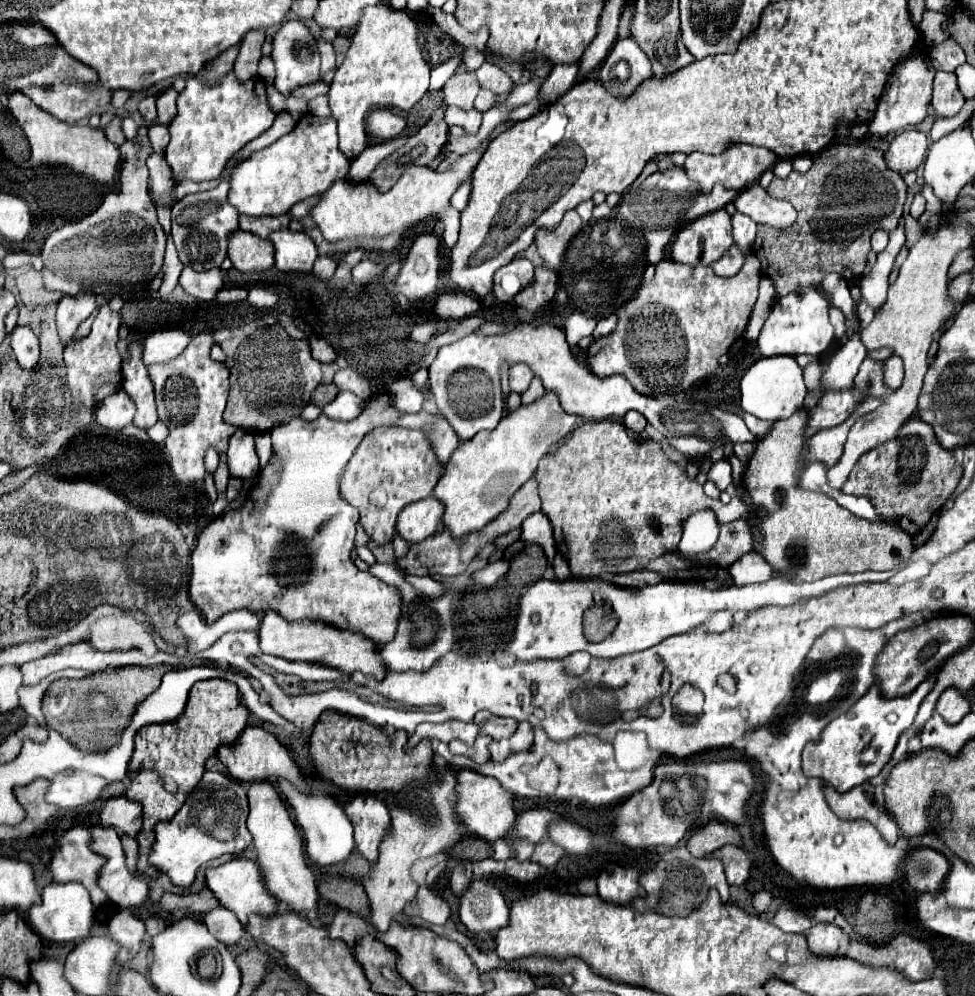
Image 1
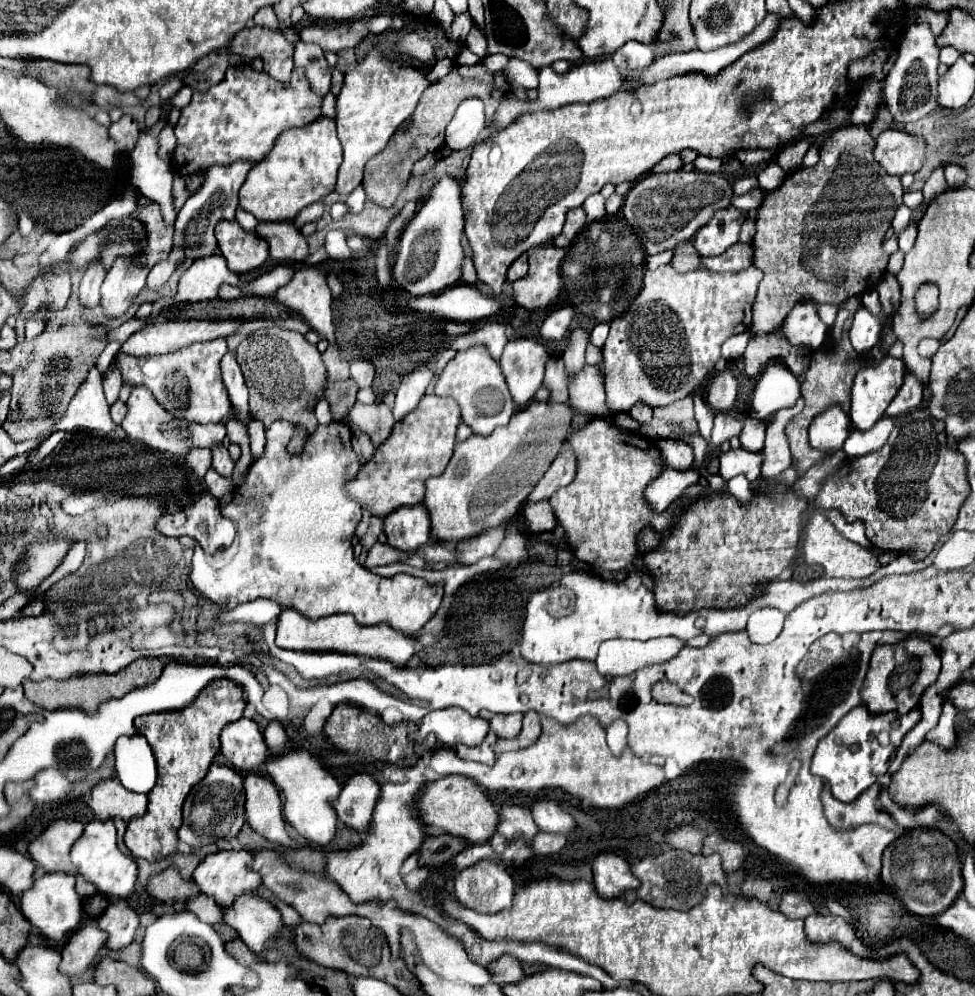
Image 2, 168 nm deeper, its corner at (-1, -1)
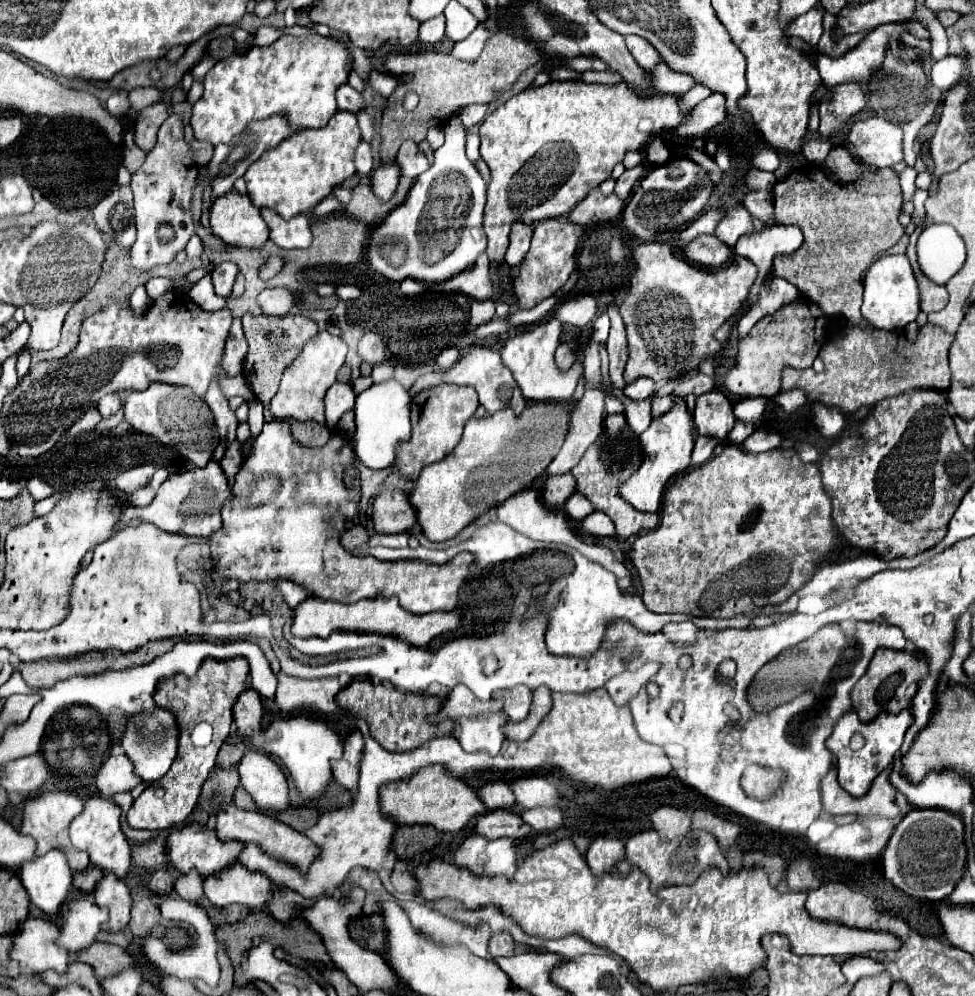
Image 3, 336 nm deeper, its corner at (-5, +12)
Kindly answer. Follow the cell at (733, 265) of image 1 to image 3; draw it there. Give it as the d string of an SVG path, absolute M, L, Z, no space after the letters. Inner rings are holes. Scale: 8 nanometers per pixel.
M698 236L686 246L680 246L688 260L700 266L722 266L732 256L732 248L722 244L716 236Z

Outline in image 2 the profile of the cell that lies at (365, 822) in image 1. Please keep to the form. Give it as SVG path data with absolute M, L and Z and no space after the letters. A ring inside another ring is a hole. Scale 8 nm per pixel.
M356 773L348 777L340 795L334 801L338 819L356 831L364 831L370 823L378 793L380 785L368 773Z

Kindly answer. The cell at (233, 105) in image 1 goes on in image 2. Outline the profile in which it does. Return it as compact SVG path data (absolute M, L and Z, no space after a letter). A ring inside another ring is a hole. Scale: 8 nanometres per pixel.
M232 65L222 83L200 93L194 91L190 105L182 109L176 125L178 145L174 151L176 163L190 175L206 171L214 163L228 165L236 159L262 161L276 139L290 127L304 127L320 117L322 97L310 91L310 83L302 69L292 71L288 83L272 79L266 71L256 71L246 65Z

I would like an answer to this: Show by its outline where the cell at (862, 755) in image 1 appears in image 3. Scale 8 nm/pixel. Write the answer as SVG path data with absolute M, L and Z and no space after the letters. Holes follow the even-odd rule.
M854 710L846 712L846 716L842 716L842 720L838 720L838 724L834 726L834 732L830 734L830 738L826 740L826 748L836 756L836 766L838 766L838 782L840 786L852 796L852 798L860 798L868 792L872 780L894 760L894 754L900 750L902 740L904 740L904 732L910 728L910 724L914 722L914 716L910 710L902 710L898 714L892 712L882 712L880 716L876 716L874 720L870 720L870 724L860 724L858 714ZM854 734L862 734L864 736L864 746L860 750L852 750L850 748L850 738Z

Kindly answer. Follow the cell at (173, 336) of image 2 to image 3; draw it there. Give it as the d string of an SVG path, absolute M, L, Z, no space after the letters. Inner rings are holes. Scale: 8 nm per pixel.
M272 288L258 294L258 304L266 316L284 316L292 306L296 306L296 294L286 288Z

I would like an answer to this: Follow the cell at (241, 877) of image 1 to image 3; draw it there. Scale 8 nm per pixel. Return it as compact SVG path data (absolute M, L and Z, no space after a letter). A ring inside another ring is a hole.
M196 824L186 826L182 830L174 830L168 836L168 856L170 856L172 866L180 874L186 874L186 872L190 872L194 868L194 870L200 872L202 878L216 876L218 872L234 866L238 862L238 856L242 854L242 848L244 848L242 842L224 842L224 840L220 840L216 836L214 830L206 830L206 828L200 828Z

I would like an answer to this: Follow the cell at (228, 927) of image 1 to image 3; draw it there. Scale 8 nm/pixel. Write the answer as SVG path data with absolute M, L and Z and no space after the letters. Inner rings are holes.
M188 872L188 874L180 874L174 882L176 892L180 894L180 898L196 902L202 898L204 888L202 888L202 876L198 876L198 872Z

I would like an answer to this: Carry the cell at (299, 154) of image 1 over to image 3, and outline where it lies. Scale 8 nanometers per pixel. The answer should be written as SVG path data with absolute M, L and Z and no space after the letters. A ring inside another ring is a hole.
M336 110L324 128L298 130L276 148L264 152L244 174L248 196L254 206L270 208L282 218L308 214L330 190L356 174L354 148L360 140L356 116L346 110Z

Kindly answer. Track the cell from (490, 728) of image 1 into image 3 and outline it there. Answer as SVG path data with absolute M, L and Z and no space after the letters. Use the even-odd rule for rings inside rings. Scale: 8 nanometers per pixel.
M526 686L502 692L502 696L504 696L504 714L508 716L508 722L520 722L528 716L532 692Z

